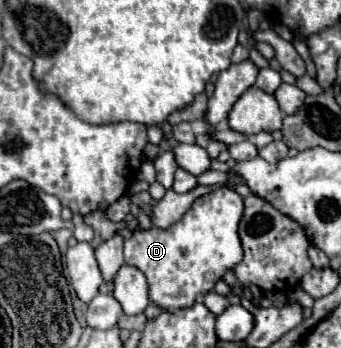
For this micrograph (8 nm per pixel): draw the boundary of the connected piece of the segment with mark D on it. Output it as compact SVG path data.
M219 187L191 205L191 209L169 229L137 229L131 239L125 239L125 263L141 269L149 283L149 297L161 309L173 311L193 305L199 295L213 291L225 271L233 269L243 259L239 243L239 219L243 215L243 197Z

